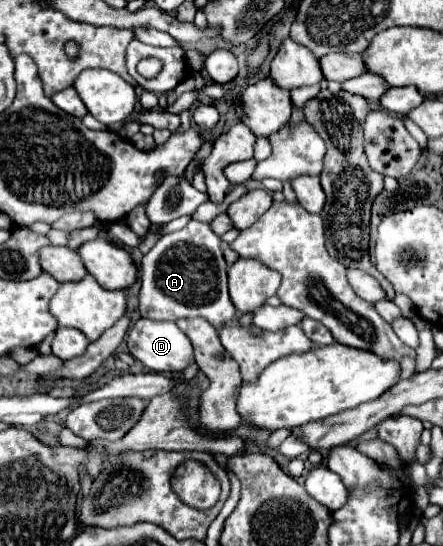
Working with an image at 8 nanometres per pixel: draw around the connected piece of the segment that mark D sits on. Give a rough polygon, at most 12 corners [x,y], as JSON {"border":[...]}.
{"border":[[140,317],[128,331],[134,359],[158,373],[194,361],[190,339],[172,321]]}

